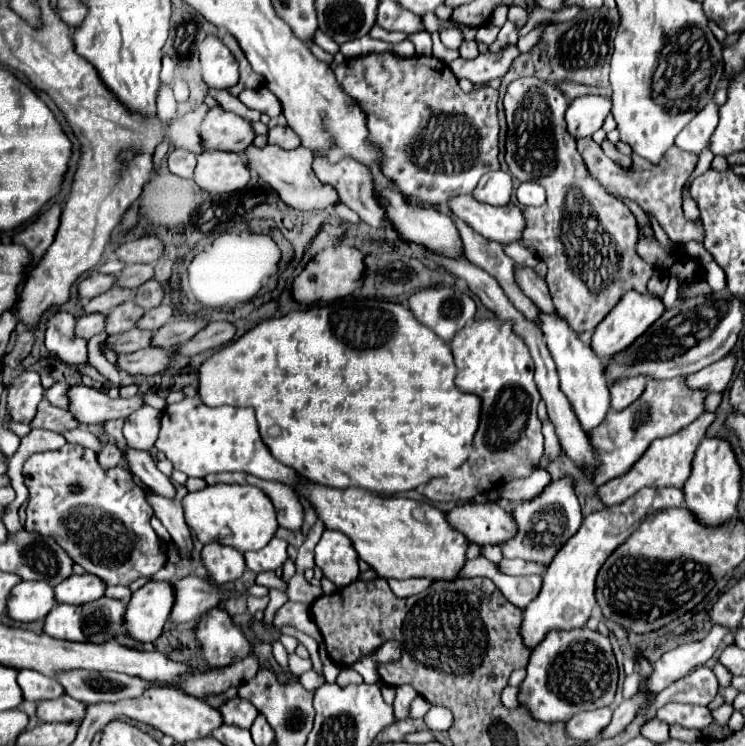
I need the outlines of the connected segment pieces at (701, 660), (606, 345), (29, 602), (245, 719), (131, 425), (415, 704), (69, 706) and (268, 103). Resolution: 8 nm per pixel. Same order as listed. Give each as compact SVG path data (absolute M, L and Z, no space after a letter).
M715 624L703 640L681 644L675 650L665 652L661 660L653 664L655 670L647 678L647 690L651 694L659 694L663 688L673 684L681 676L687 676L691 670L703 666L707 660L713 658L725 634L727 634L727 628L719 628L719 624Z
M627 292L619 304L609 312L609 316L595 328L593 338L591 338L591 350L595 356L599 356L603 362L611 360L611 356L617 356L623 352L623 348L629 348L633 340L637 340L661 314L663 314L663 302L655 296L649 294L637 294L637 292Z
M41 580L19 582L7 600L7 614L15 622L35 622L43 620L53 606L55 596L49 584Z
M243 698L229 700L227 704L221 706L221 716L223 716L223 720L225 720L227 724L235 724L235 726L245 728L245 730L251 728L251 724L253 724L253 720L255 720L257 714L259 714L259 712L251 706L251 702L247 702L247 700L243 700Z
M143 406L137 412L133 412L123 426L127 444L131 448L149 452L157 440L157 434L159 434L159 416L161 416L161 412L157 412L151 406Z
M417 696L417 698L411 702L409 716L411 716L411 718L423 718L423 716L427 714L429 706L431 706L431 704L429 704L427 700L423 700L423 696Z
M63 694L57 700L43 700L37 708L41 722L81 722L87 714L87 704Z
M265 86L255 88L255 90L243 90L243 92L239 94L239 100L241 100L243 104L247 104L249 108L259 110L259 112L271 116L271 118L281 114L281 104L279 104L279 100L277 100L275 94L273 94L269 88L265 88Z

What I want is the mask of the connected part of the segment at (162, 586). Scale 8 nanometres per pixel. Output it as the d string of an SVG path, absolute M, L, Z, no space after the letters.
M147 582L133 592L125 608L125 630L133 640L155 642L163 632L173 606L173 590L169 582Z

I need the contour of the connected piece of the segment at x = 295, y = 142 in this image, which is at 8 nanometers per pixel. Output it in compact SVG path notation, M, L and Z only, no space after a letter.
M275 126L275 128L271 128L267 138L269 138L269 144L277 144L283 150L293 150L293 148L297 148L301 144L299 136L289 126Z

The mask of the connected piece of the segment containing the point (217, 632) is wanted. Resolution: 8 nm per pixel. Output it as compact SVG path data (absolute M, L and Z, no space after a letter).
M223 606L209 608L205 616L199 618L195 626L195 638L199 642L203 660L213 668L235 664L247 658L253 650L249 638Z

